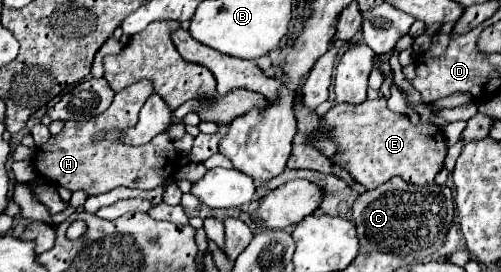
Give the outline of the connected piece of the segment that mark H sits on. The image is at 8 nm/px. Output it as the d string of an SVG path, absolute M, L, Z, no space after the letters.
M141 79L135 85L129 85L129 89L123 89L115 95L111 107L89 119L89 121L65 121L65 127L59 135L49 137L47 143L43 143L35 157L33 165L41 179L49 183L57 183L59 187L65 187L69 191L83 189L87 195L99 195L107 193L115 187L135 187L135 189L153 189L161 185L165 179L169 179L177 167L177 151L173 147L173 141L169 135L159 135L151 139L143 147L129 147L123 145L117 137L109 135L103 141L91 141L97 133L113 133L123 131L137 121L137 113L141 111L141 99L149 99L153 95L153 83L149 79Z

